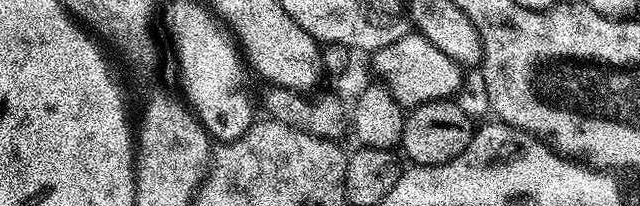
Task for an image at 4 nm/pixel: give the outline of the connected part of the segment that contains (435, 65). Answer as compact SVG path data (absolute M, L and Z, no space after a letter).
M407 32L396 43L388 43L388 47L377 49L372 55L374 73L387 92L394 97L395 103L403 110L415 109L429 101L444 101L453 98L462 85L463 66L456 64L440 47L432 47L428 39L417 32Z

